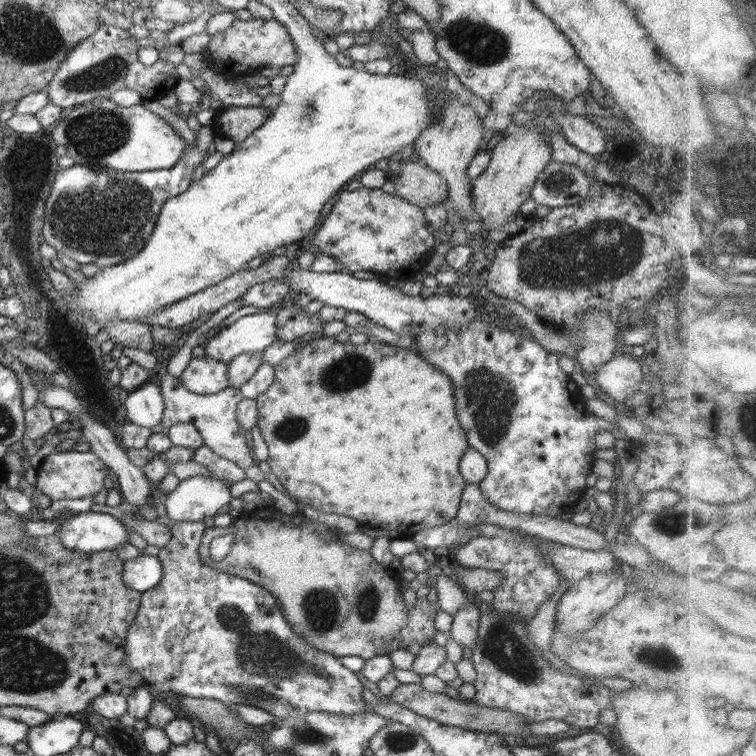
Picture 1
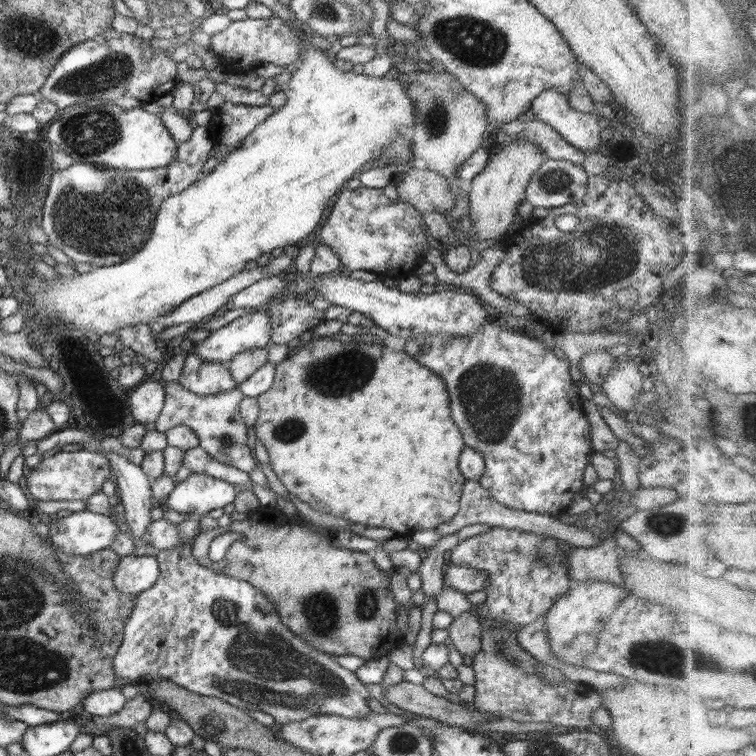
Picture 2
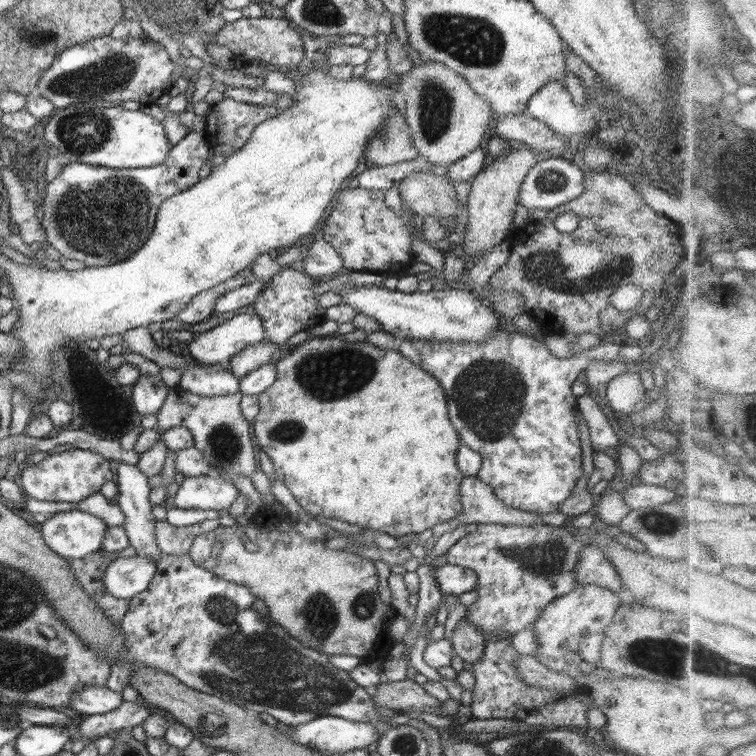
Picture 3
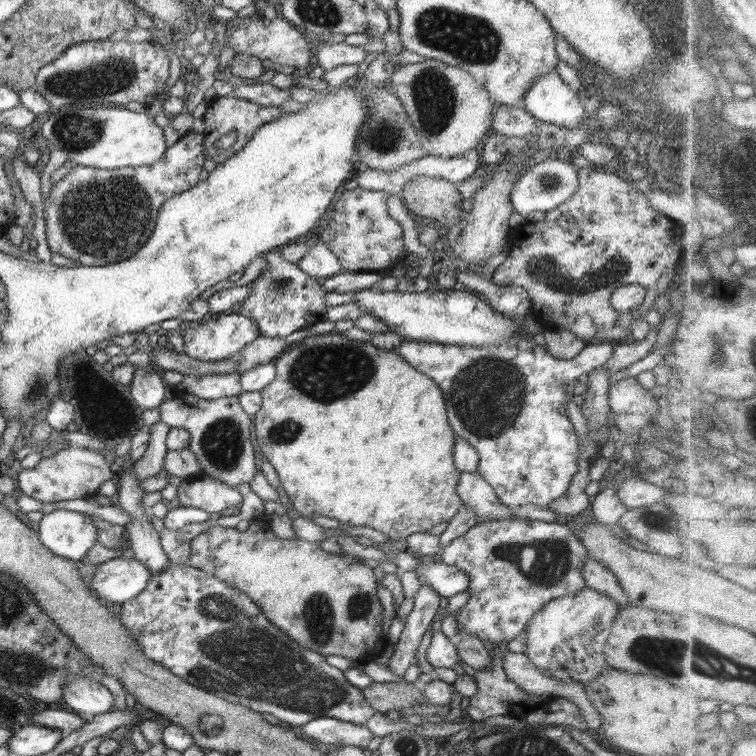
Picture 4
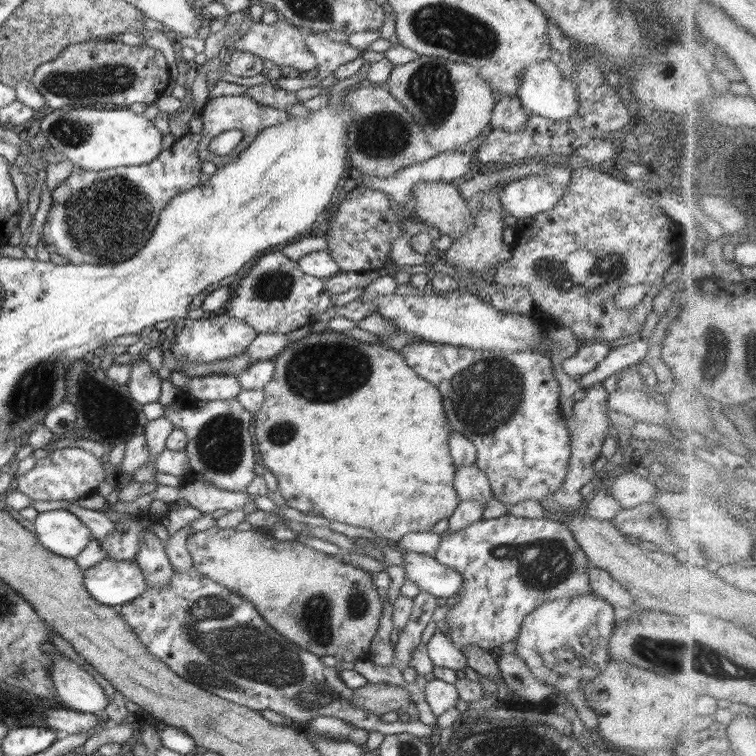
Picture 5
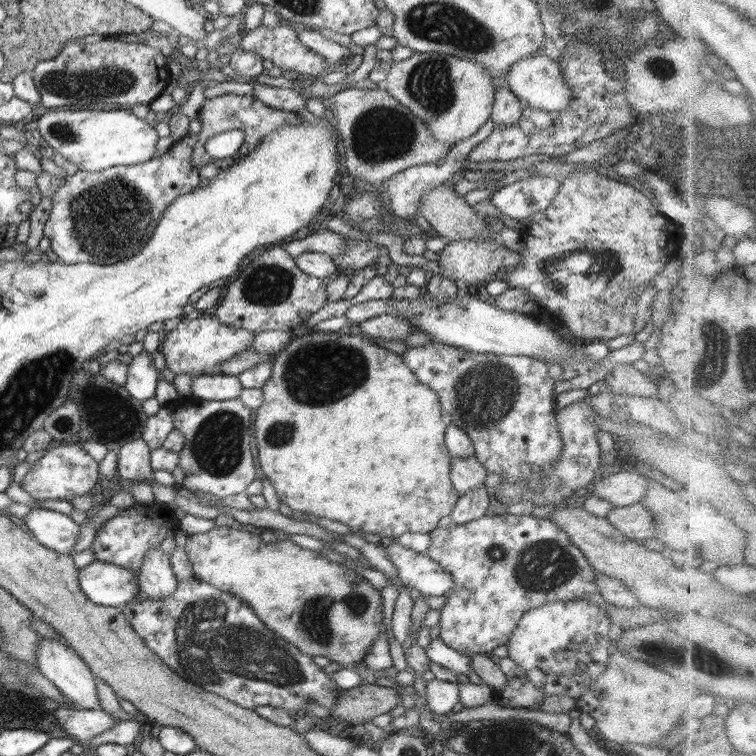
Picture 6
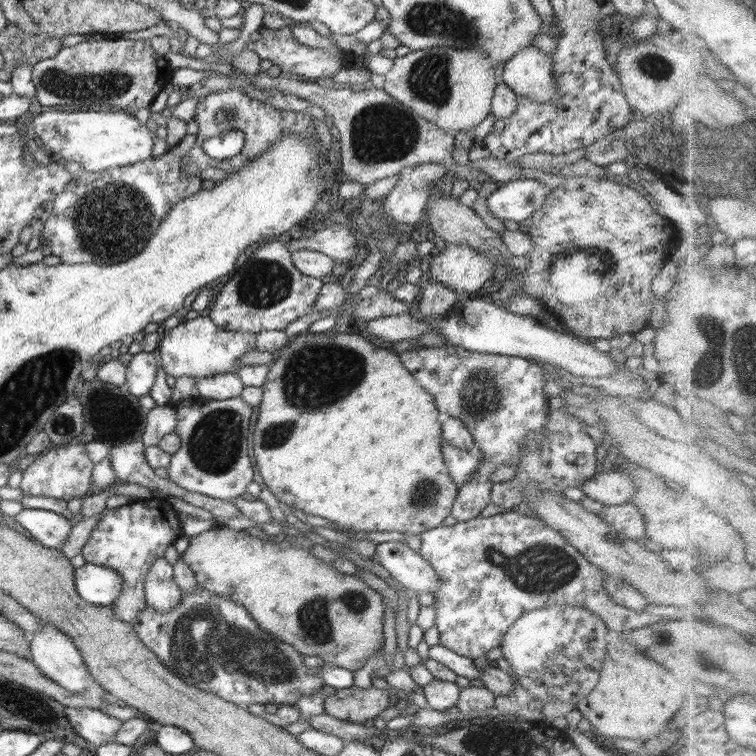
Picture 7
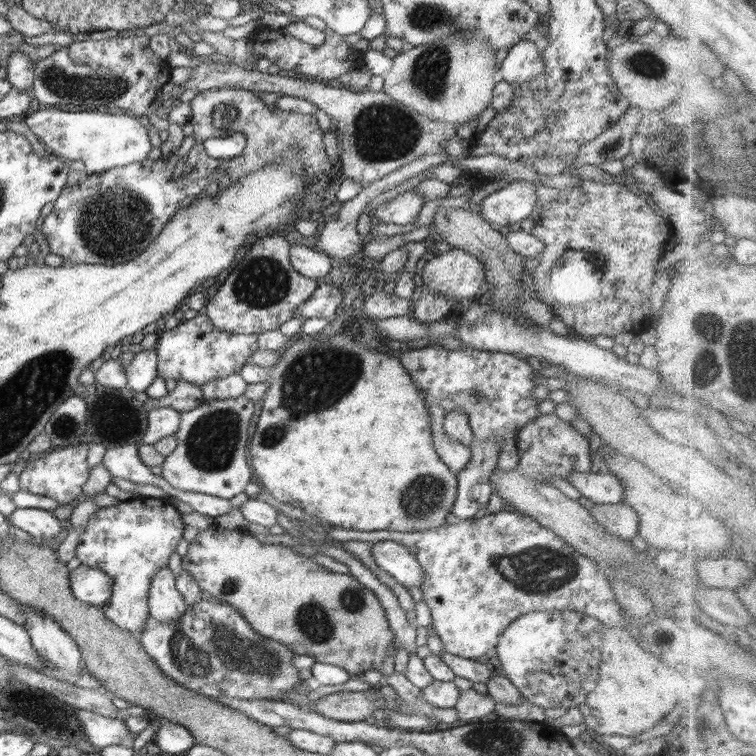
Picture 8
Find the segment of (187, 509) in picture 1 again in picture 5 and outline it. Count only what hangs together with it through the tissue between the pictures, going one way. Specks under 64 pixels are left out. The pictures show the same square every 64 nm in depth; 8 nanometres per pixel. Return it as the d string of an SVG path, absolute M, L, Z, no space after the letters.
M206 481L182 483L179 490L179 498L186 500L190 506L207 513L214 510L242 510L249 499L246 491L224 491Z

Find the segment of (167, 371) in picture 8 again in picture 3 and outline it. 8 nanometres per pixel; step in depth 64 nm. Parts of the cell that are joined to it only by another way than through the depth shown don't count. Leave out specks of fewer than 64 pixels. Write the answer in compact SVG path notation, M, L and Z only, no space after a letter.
M239 311L223 323L187 341L187 352L203 365L223 365L246 346L264 338L264 323L254 312Z

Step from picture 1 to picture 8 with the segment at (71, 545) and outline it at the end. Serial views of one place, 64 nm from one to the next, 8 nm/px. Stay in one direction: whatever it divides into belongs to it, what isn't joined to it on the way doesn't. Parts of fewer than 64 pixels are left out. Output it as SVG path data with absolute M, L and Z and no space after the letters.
M40 508L16 509L7 517L12 527L22 529L33 537L33 541L45 542L51 540L64 530L64 524L52 511Z

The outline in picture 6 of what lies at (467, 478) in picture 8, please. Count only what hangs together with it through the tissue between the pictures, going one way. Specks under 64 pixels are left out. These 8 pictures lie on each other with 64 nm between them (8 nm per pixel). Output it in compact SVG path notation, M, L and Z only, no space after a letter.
M485 484L478 490L470 490L468 494L459 496L454 510L451 512L453 525L468 524L472 520L482 518L486 514L489 504L490 498Z

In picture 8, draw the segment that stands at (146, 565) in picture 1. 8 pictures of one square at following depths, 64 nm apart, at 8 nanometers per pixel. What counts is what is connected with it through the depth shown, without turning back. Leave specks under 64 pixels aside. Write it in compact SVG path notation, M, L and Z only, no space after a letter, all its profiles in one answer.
M80 565L70 572L70 589L74 597L86 604L100 607L112 596L114 577L98 567Z

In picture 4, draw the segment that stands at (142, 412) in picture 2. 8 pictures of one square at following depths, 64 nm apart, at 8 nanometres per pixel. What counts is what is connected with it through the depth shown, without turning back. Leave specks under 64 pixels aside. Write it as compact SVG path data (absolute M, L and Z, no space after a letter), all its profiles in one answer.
M137 368L130 382L134 403L143 410L159 408L165 402L166 383L162 376L150 368Z

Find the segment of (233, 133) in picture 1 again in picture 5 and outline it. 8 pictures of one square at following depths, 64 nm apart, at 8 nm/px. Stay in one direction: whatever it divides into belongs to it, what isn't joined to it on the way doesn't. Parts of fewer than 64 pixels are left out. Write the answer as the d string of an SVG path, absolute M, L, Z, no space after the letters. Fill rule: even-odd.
M238 95L238 96L220 96L216 98L209 98L204 104L203 108L200 111L200 118L203 122L203 131L201 132L202 140L198 144L198 155L200 155L200 161L208 160L214 162L217 167L224 166L226 163L236 159L242 151L246 150L246 147L254 141L256 135L262 132L270 126L274 126L278 123L285 123L286 120L290 118L284 109L280 110L278 108L272 108L270 106L264 106L259 99L250 98L250 96ZM229 130L242 130L244 132L244 138L240 141L240 144L236 146L236 150L231 156L218 157L210 152L208 149L208 144L214 136L222 134L222 132L228 132Z

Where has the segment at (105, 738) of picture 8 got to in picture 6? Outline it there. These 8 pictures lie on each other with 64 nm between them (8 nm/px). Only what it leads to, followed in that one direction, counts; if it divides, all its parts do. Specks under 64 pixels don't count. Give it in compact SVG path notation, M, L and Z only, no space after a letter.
M70 706L58 707L54 710L54 718L64 732L78 738L80 742L90 740L118 723L118 720L114 720L112 715L102 709L86 710Z

